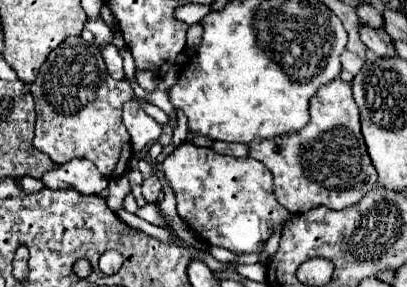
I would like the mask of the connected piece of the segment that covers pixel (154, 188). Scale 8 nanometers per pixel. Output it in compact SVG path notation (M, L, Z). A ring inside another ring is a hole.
M151 174L149 178L145 178L145 182L143 182L143 196L145 196L145 200L147 202L155 202L159 192L161 192L161 182L159 182L157 174Z

